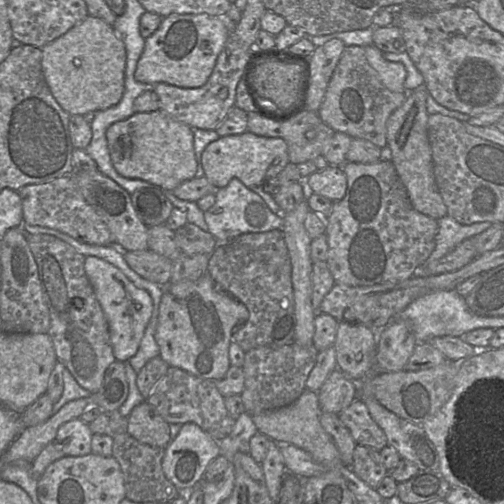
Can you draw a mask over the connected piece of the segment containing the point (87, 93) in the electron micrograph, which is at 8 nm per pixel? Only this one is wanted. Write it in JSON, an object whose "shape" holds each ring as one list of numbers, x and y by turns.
{"shape":[[87,16,68,32,41,48,44,79,58,104,69,115,85,115,116,105,124,92,126,49,112,25]]}

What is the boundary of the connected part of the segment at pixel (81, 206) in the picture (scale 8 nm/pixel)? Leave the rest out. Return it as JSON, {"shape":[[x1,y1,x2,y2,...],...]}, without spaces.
{"shape":[[74,172,44,183,25,185,17,192,22,202,23,223,58,230,87,244,100,246,115,244,108,226,78,188]]}

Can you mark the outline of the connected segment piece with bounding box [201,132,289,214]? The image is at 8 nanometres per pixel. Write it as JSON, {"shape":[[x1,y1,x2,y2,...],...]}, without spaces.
{"shape":[[245,132,240,135,220,137,210,143,201,155,204,177,218,189,224,188,233,178,257,193,274,214,281,210,274,198,274,180,289,163,286,142,281,138,267,138]]}

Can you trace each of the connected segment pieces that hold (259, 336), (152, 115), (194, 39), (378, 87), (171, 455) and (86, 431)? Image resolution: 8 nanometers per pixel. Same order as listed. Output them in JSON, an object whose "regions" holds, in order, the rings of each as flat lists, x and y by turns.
{"regions":[[[282,230,243,234,228,241,218,242,209,258,206,273,220,290,243,303,249,311,248,320,233,333,232,342,238,344,244,352,257,347,279,348,294,343,292,267]],[[160,110,134,113,126,120,113,123,106,131,112,164,120,175,140,179,172,192,195,177,197,160,193,146,193,129]],[[171,14,164,17,159,28,145,39,135,80,150,85,165,83,180,88,202,87,208,81,228,37,229,23,224,17,207,14]],[[346,46,332,74,322,104,317,111,325,125,352,138,365,139,381,149,387,145,386,122,406,100,405,92,388,90,367,61,364,47]],[[186,423,164,449,162,470,179,491,188,491,199,485,208,464,218,456,218,442,196,424]],[[77,418,60,426,55,441,62,445,65,456,78,457,92,453,92,436,89,423]]]}

